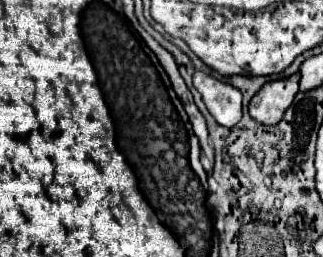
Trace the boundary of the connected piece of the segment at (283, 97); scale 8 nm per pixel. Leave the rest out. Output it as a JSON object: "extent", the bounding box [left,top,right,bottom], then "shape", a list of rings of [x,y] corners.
{"extent":[250,74,300,124],"shape":[[[300,74],[266,82],[250,100],[250,116],[260,124],[278,124],[298,92]]]}

